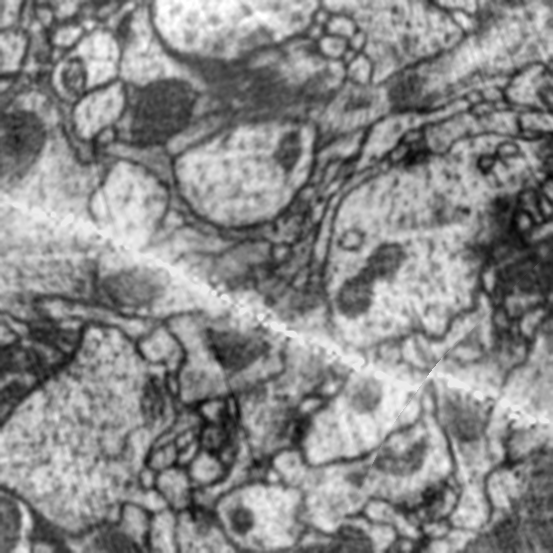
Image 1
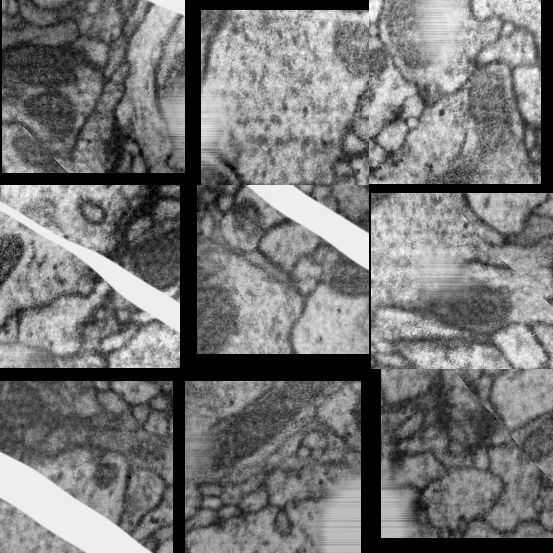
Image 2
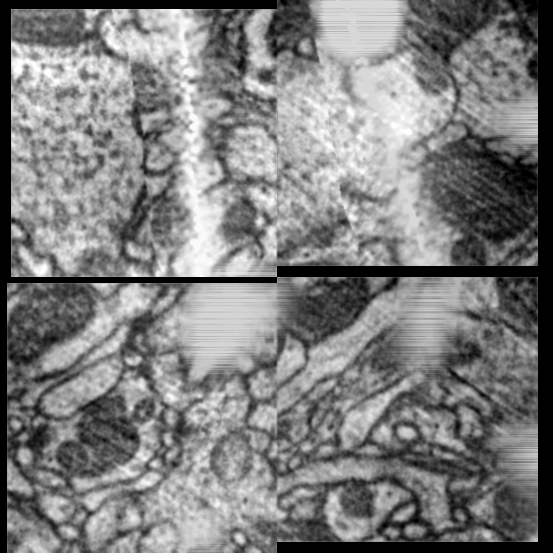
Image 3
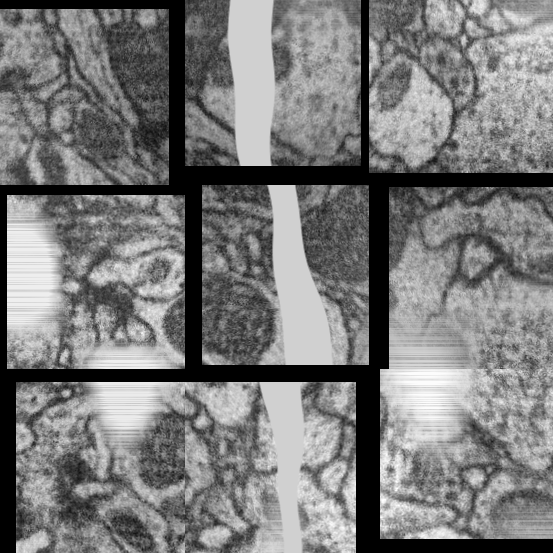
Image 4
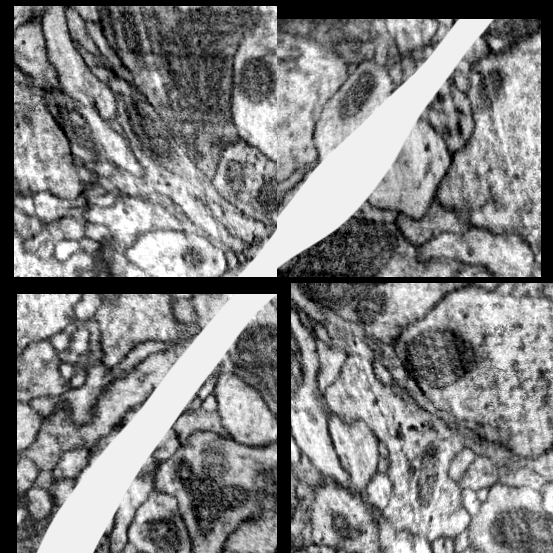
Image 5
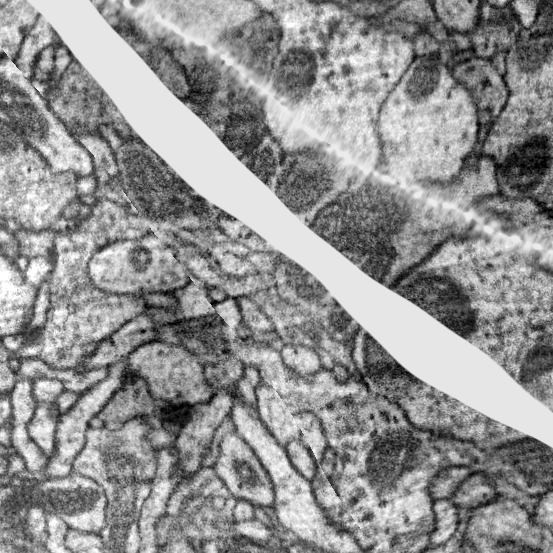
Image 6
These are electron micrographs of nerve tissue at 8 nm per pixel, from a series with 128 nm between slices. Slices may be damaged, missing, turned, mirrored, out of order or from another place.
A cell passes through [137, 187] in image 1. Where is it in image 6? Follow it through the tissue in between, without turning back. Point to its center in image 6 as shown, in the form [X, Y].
[428, 125]

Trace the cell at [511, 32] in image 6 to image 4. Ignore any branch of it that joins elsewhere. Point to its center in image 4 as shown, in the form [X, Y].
[494, 22]

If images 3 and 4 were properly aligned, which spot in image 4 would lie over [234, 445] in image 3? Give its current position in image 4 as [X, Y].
[30, 473]

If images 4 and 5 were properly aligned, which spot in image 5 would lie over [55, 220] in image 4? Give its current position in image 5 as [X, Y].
[78, 187]

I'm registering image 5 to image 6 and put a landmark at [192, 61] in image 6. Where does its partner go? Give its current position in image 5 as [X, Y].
[160, 65]

